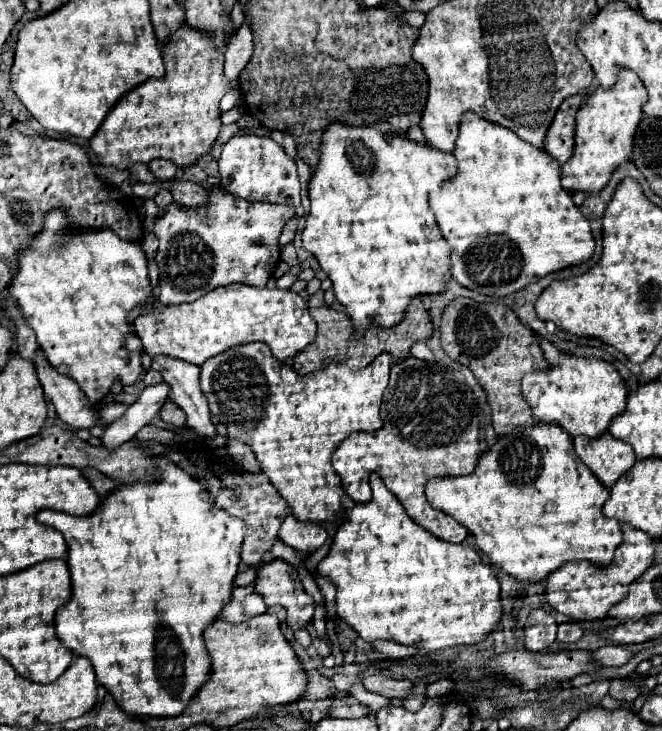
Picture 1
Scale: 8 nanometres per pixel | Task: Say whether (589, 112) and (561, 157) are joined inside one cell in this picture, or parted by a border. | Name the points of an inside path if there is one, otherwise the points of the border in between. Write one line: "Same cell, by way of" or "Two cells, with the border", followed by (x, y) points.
Two cells, with the border (560, 165), (565, 164), (572, 156), (576, 113), (586, 93)

